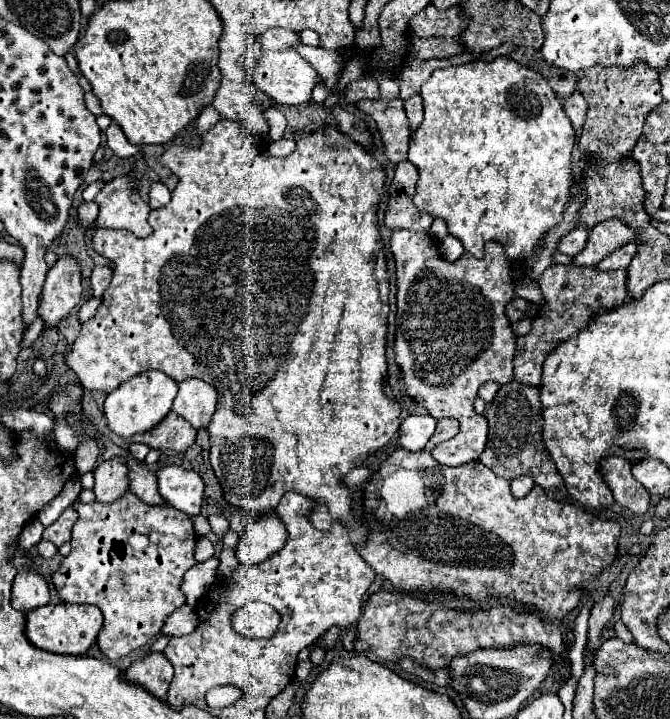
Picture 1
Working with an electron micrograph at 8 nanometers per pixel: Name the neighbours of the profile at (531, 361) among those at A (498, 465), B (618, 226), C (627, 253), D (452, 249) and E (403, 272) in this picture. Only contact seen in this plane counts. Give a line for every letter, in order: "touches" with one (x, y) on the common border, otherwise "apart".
A: touches (524, 383)
B: touches (583, 265)
C: touches (610, 269)
D: apart
E: touches (512, 367)

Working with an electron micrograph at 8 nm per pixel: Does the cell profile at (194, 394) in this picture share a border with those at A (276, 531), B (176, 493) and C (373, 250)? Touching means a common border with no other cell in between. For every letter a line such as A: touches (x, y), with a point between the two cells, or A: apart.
A: apart
B: apart
C: touches (213, 387)

